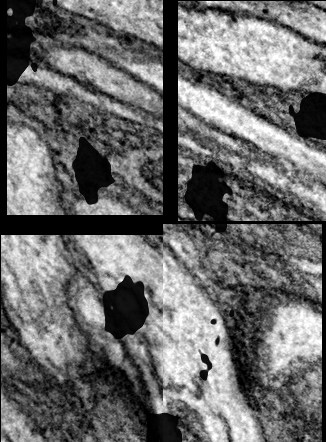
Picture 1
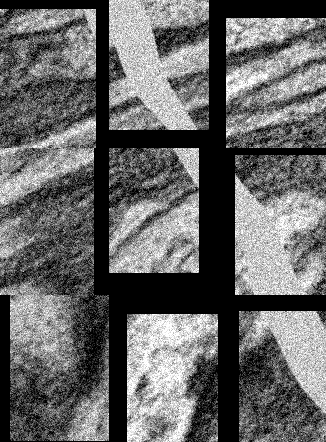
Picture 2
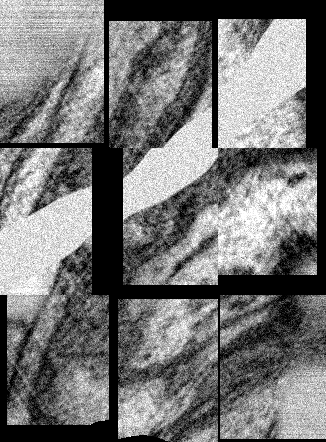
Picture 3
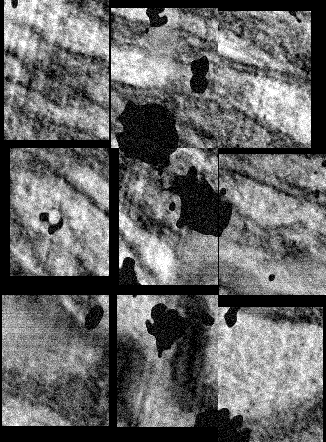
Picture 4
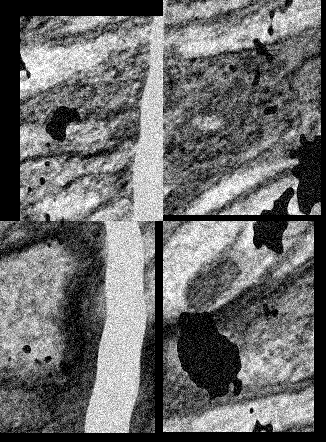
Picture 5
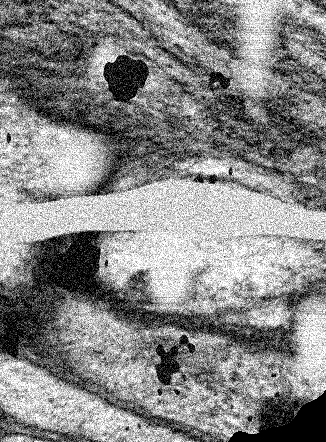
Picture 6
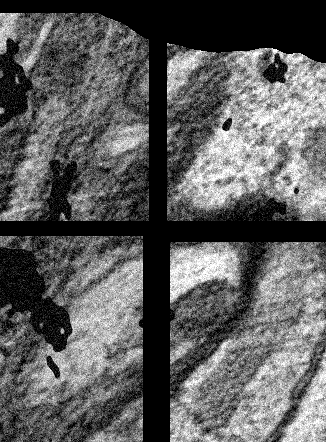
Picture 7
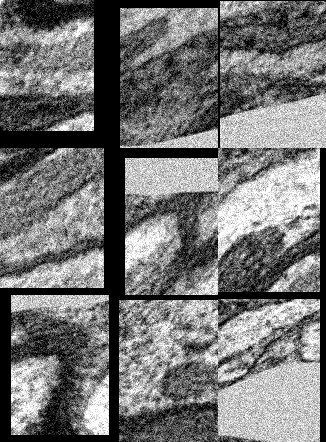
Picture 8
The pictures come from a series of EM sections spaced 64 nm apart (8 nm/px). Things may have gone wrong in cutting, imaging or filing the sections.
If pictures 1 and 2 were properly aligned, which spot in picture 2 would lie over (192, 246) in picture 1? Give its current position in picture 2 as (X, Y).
(126, 215)

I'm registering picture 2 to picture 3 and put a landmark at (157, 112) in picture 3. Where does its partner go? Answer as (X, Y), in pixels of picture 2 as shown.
(26, 241)

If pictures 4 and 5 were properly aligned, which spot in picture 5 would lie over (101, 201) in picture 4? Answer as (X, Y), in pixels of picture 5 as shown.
(217, 206)

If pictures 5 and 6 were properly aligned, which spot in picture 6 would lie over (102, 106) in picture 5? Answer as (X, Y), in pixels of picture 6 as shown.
(208, 29)

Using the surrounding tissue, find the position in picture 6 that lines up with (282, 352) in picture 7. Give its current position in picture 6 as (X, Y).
(127, 368)

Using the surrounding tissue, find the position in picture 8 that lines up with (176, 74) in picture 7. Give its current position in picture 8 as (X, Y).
(138, 248)

